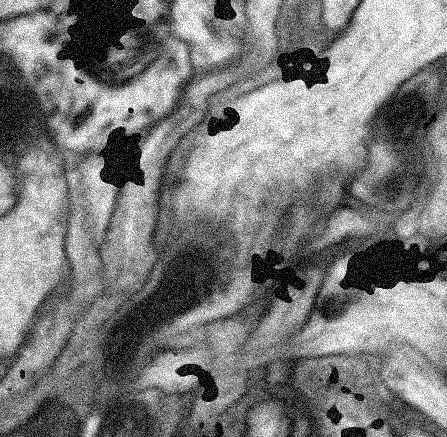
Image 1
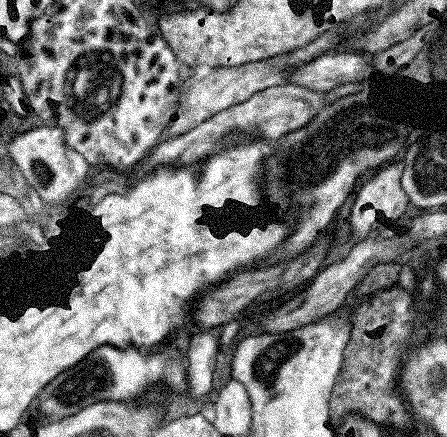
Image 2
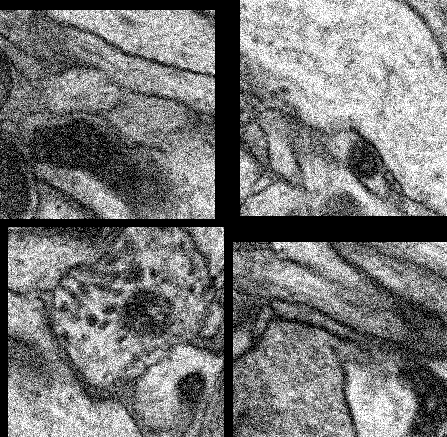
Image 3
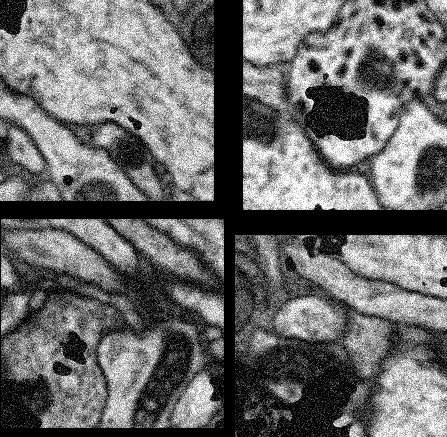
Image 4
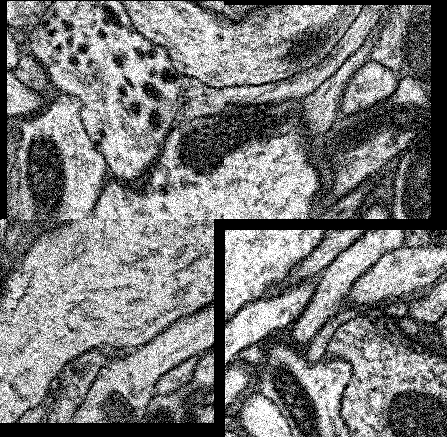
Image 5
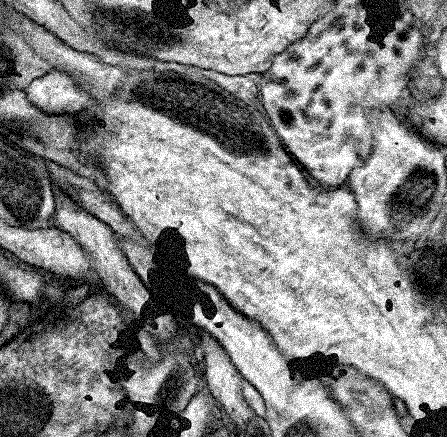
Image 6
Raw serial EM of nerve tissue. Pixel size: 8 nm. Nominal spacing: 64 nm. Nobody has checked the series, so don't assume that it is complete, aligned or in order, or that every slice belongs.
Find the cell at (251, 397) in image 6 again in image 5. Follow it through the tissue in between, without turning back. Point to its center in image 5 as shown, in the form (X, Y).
(175, 378)

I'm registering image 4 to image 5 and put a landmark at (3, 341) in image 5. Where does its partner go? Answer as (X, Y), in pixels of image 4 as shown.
(201, 118)

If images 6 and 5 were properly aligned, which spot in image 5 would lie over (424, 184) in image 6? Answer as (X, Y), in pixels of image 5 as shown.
(39, 157)

